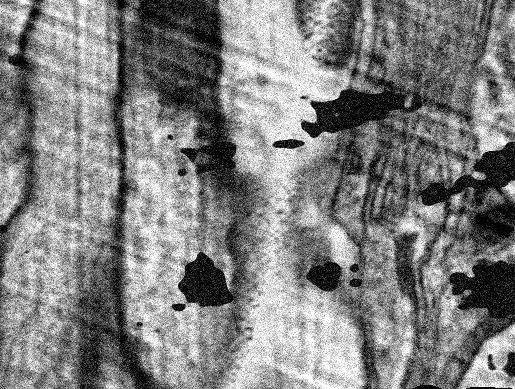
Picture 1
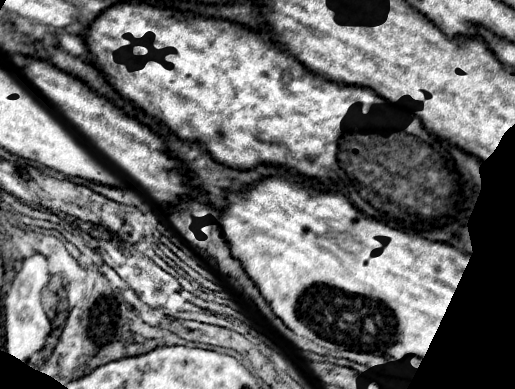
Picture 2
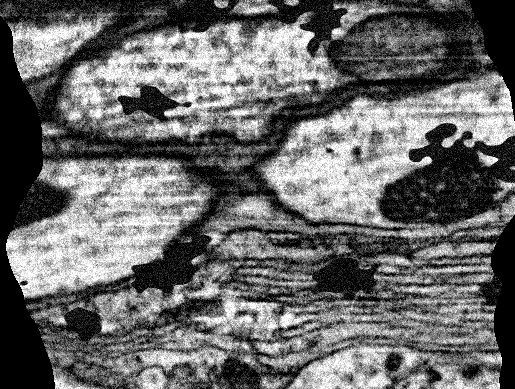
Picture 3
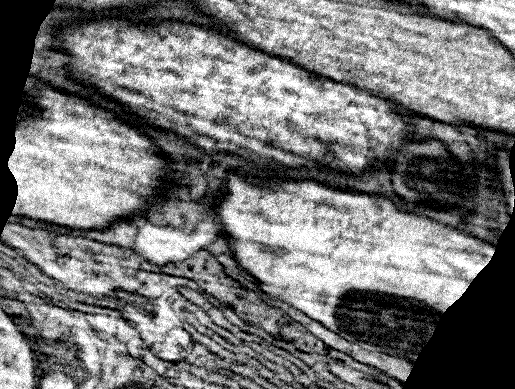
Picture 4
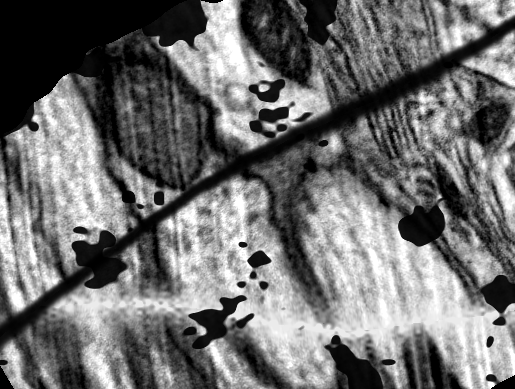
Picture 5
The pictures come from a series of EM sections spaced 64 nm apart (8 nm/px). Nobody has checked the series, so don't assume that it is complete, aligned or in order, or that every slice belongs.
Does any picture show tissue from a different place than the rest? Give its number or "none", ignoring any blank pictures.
none

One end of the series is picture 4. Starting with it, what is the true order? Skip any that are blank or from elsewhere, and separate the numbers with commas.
4, 1, 3, 2, 5

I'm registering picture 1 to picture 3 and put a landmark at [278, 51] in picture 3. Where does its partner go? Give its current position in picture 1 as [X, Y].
[160, 163]

